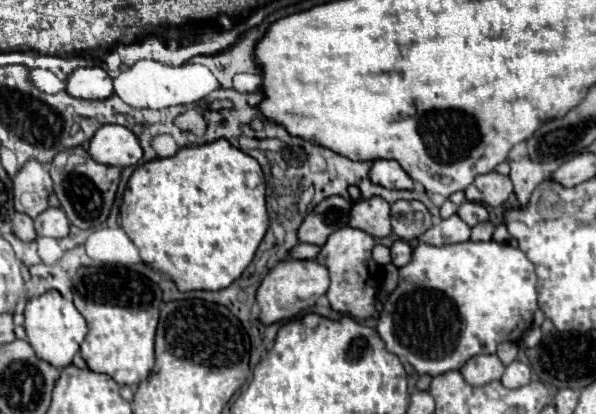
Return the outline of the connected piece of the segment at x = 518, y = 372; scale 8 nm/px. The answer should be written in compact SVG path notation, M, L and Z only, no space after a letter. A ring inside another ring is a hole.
M519 360L511 362L501 376L501 384L505 388L521 388L521 386L529 384L529 380L531 380L531 370L527 364L523 364Z

